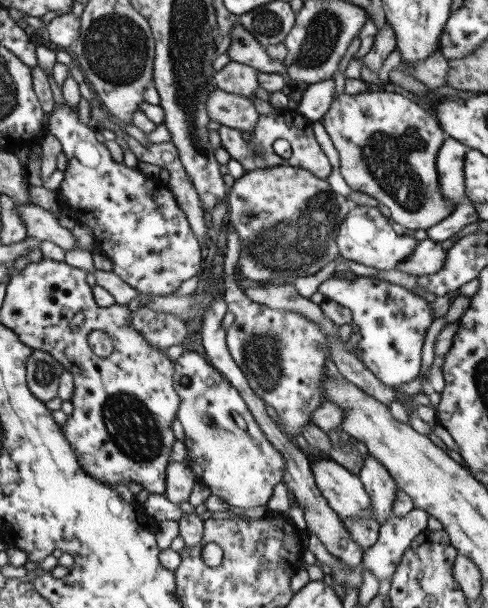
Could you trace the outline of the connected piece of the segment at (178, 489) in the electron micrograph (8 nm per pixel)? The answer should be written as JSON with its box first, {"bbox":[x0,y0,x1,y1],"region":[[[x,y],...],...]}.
{"bbox":[163,461,195,505],"region":[[[170,461],[165,468],[165,491],[163,494],[166,500],[177,505],[180,502],[186,502],[195,481],[195,476],[184,462]]]}

